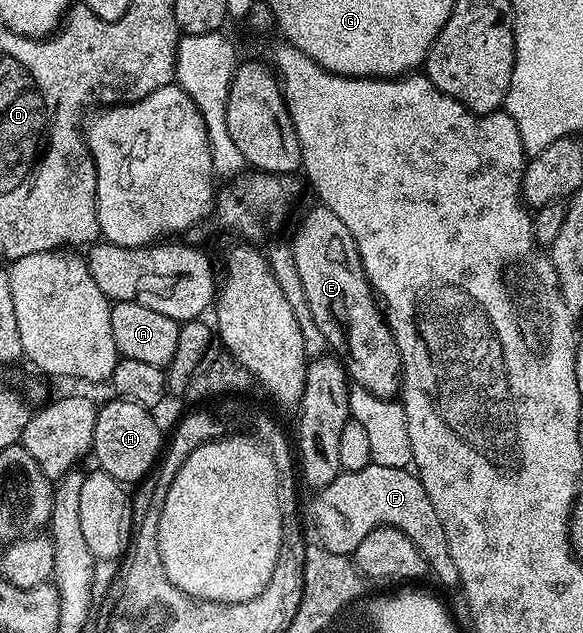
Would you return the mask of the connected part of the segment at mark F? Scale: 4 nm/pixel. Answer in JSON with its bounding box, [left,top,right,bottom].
[312,465,460,586]

